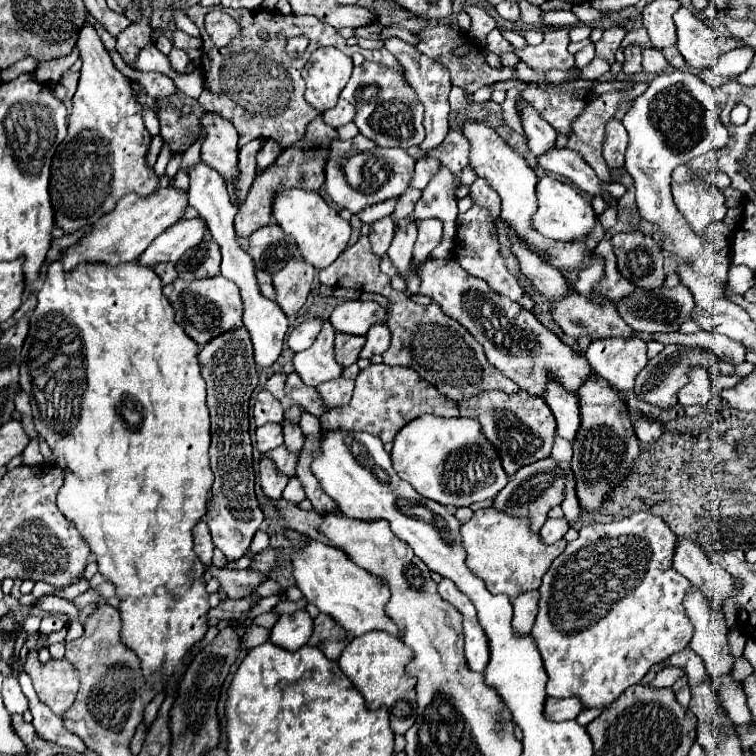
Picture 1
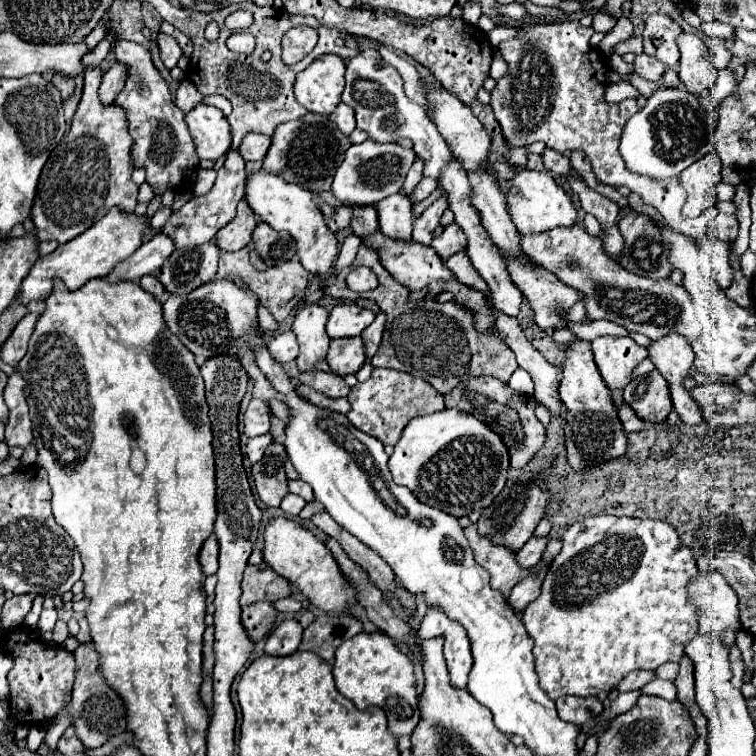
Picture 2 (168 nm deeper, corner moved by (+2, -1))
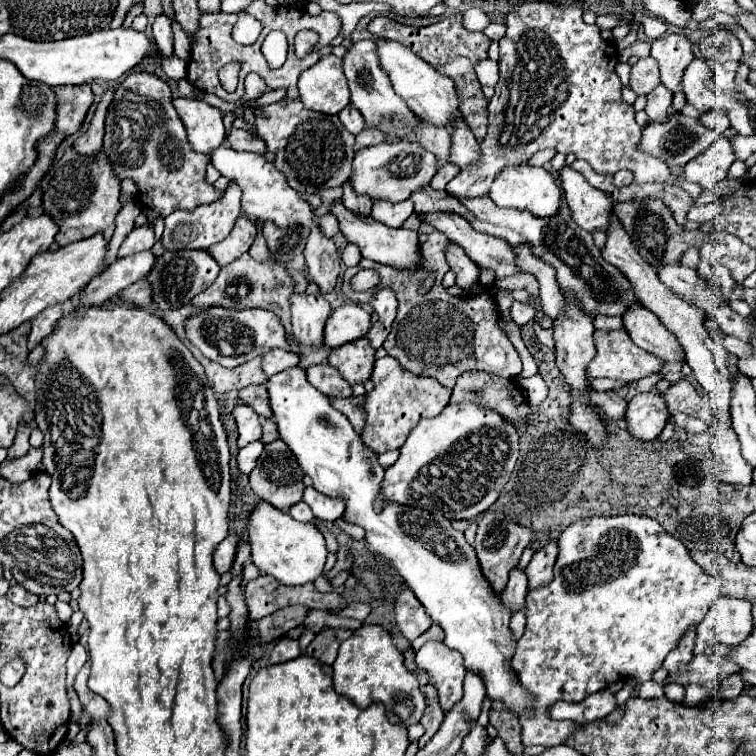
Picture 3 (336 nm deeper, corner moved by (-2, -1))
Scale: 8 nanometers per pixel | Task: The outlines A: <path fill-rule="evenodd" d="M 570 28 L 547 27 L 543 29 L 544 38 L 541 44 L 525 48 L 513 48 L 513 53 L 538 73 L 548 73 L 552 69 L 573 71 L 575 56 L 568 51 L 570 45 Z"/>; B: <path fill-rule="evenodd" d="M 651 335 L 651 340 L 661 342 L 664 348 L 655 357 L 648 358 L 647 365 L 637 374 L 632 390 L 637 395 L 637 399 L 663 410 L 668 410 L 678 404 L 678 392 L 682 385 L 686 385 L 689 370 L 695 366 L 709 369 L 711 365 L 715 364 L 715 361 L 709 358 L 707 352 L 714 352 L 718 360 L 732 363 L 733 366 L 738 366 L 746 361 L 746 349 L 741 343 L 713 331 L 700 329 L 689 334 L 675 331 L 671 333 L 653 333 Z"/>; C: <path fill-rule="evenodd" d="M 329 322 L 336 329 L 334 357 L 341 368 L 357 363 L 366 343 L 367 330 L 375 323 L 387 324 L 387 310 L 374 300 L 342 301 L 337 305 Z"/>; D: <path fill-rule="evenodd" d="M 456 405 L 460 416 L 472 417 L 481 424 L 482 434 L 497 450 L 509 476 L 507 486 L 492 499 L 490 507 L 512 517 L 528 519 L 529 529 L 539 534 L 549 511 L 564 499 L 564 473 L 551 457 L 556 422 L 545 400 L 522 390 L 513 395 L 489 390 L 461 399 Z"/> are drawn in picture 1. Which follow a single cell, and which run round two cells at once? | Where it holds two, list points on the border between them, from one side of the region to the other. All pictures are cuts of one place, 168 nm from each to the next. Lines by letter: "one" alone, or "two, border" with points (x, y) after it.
A: one
B: two, border (664, 346), (671, 343), (681, 343), (689, 346), (699, 346), (707, 351)
C: two, border (336, 332), (347, 332), (363, 336)
D: two, border (550, 456), (530, 464), (525, 464), (509, 476)

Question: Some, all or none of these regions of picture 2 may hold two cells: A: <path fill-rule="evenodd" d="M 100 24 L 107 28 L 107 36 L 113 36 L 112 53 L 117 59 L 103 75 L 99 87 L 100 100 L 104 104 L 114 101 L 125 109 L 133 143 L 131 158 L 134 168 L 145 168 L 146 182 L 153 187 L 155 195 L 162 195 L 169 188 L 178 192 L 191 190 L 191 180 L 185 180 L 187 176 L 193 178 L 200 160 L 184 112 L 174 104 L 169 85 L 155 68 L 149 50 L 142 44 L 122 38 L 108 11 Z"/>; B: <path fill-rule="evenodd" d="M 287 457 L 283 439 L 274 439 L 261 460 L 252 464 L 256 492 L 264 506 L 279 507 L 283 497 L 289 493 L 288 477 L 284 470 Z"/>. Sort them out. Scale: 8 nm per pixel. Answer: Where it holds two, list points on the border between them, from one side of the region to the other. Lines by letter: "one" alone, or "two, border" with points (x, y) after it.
A: two, border (117, 61), (122, 61), (126, 65), (127, 75), (114, 101)
B: one

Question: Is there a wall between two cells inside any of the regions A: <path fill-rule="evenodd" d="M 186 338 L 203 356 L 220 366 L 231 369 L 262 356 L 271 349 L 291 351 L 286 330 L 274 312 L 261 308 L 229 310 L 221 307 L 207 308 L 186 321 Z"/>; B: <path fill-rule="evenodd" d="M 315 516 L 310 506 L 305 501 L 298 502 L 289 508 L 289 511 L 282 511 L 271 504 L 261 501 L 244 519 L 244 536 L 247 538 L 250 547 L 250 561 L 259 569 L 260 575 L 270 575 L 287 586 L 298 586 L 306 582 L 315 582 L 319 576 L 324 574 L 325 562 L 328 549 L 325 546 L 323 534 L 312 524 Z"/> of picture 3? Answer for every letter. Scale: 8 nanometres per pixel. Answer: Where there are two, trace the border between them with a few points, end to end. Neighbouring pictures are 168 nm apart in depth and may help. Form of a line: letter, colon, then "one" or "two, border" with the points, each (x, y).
A: one
B: two, border (287, 512), (298, 521), (311, 523)

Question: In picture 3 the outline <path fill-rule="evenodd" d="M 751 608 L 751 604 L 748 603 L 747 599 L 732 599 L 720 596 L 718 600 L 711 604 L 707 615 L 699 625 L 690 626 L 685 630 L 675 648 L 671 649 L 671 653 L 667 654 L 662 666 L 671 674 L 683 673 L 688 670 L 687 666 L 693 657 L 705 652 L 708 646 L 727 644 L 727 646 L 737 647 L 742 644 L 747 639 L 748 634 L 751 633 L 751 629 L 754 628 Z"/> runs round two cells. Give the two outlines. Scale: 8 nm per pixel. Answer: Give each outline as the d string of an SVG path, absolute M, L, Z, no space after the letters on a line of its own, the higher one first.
M720 596L718 600L715 600L705 618L696 625L696 640L694 642L693 655L701 654L705 652L708 646L714 646L716 644L727 644L727 646L737 647L742 644L751 629L754 628L752 616L751 616L751 604L747 599L732 599L725 596Z
M690 626L683 633L683 636L677 642L671 653L667 654L662 666L671 674L683 673L687 671L687 666L693 659L693 648L696 640L696 626Z

